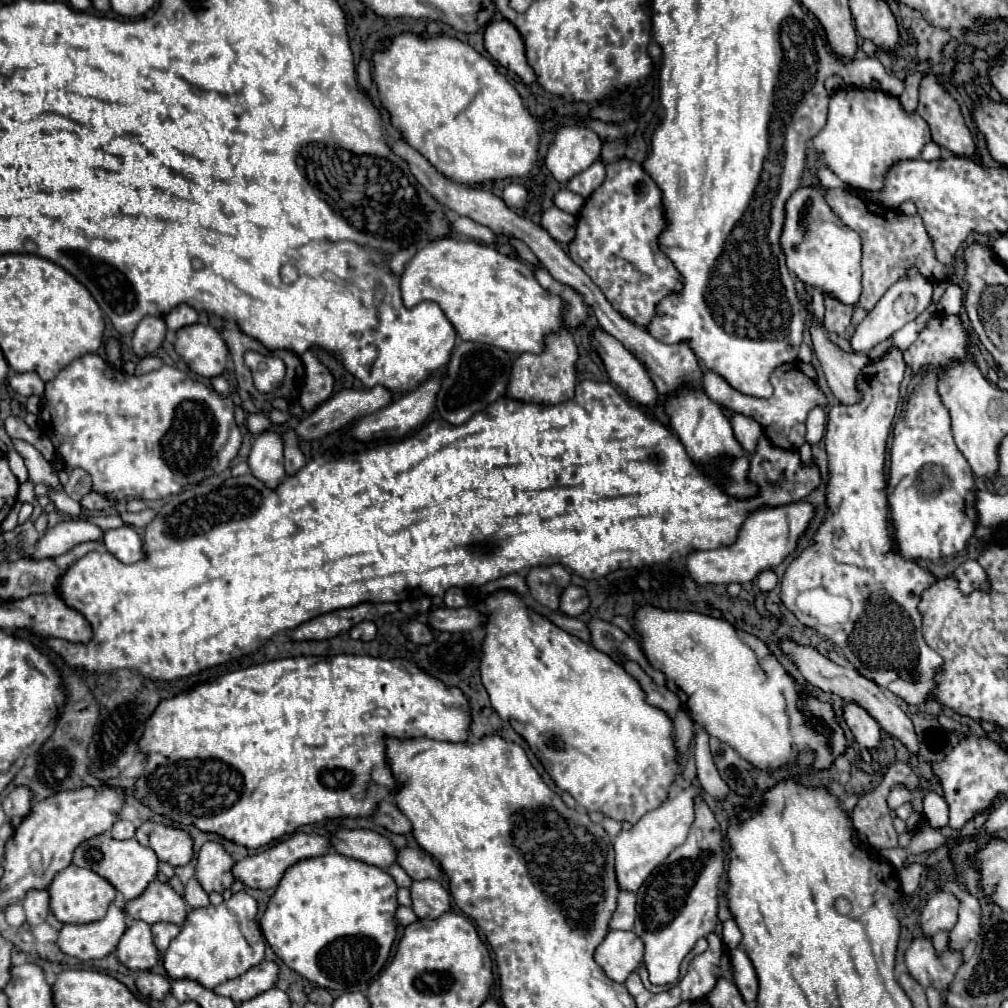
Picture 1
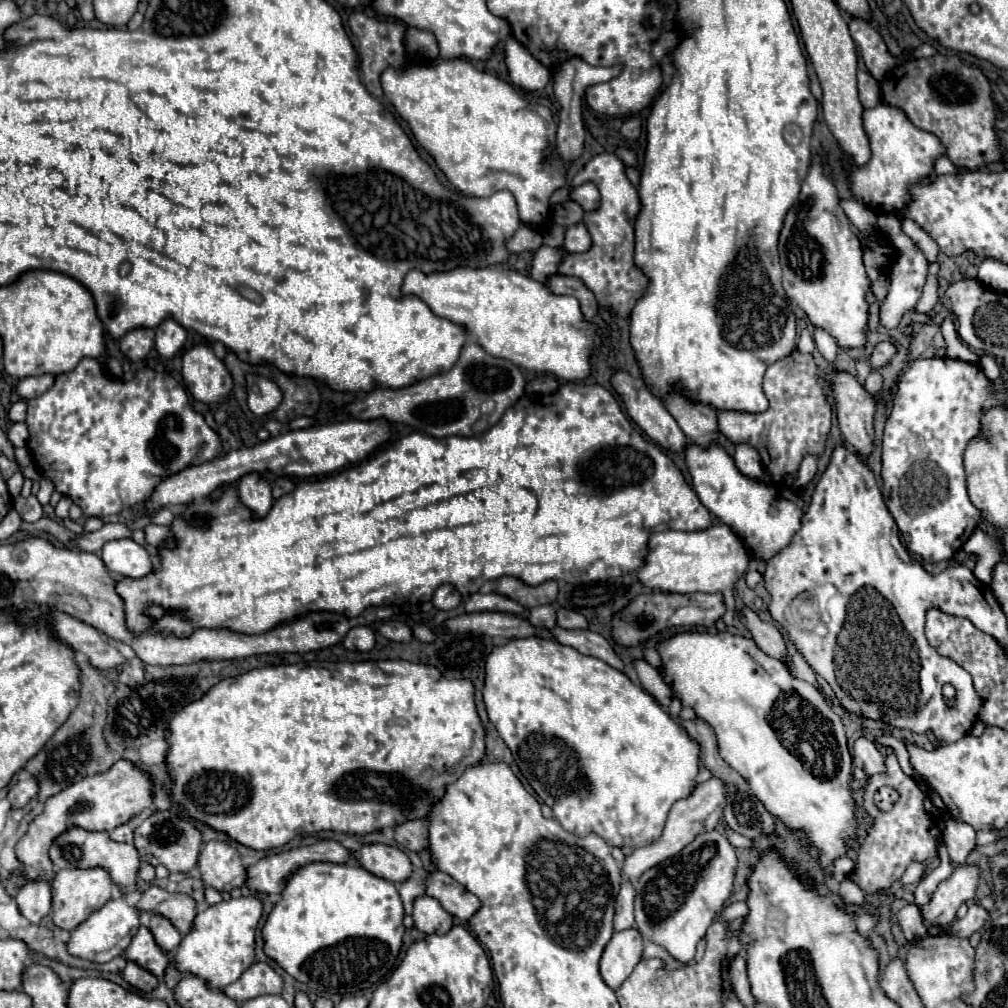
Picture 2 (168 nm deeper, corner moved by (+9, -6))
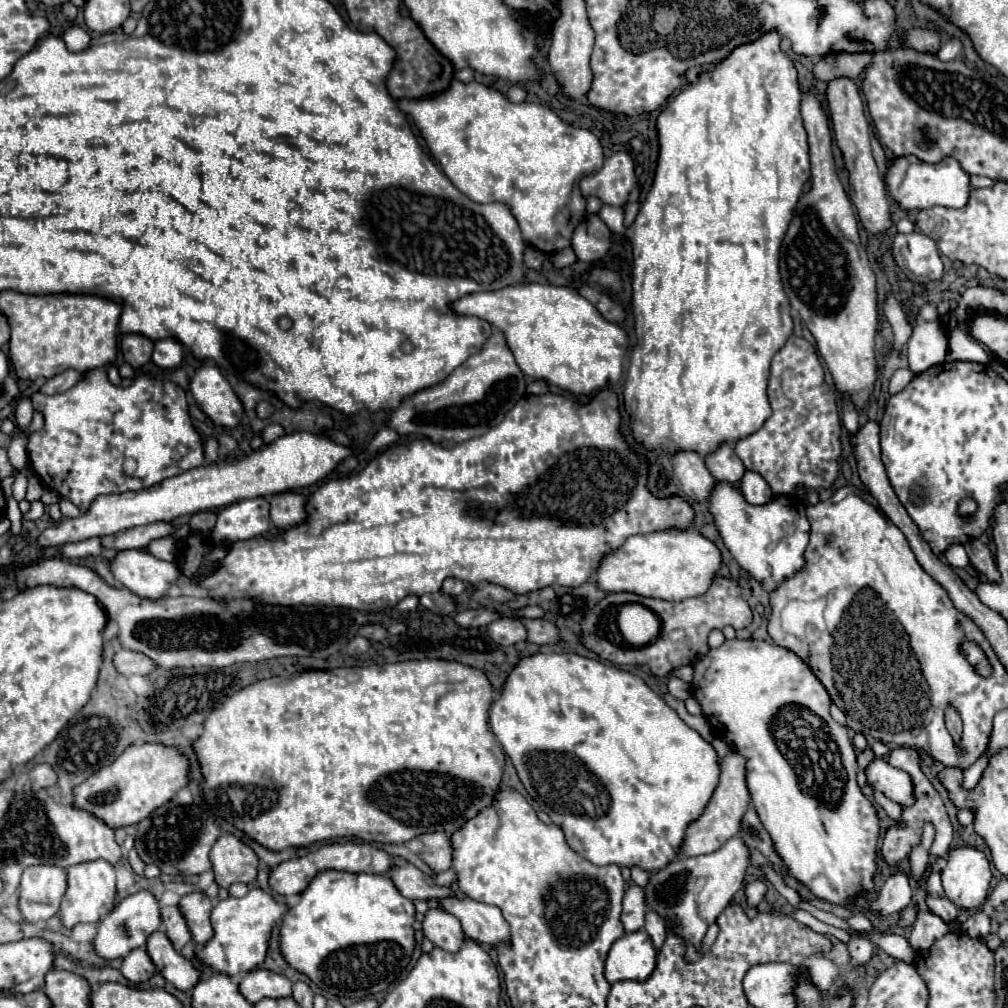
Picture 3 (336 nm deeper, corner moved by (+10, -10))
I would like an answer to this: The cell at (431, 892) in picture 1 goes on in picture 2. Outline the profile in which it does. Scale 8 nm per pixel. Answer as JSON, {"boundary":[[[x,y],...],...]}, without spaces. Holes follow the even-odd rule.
{"boundary":[[[418,897],[414,901],[414,925],[416,929],[420,929],[426,935],[446,935],[454,921],[452,915],[448,911],[444,911],[444,907],[434,899],[434,897]]]}

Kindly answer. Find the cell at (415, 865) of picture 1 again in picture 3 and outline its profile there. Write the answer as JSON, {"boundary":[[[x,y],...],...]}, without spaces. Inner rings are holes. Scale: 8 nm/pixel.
{"boundary":[[[459,895],[443,897],[439,903],[445,911],[453,913],[461,921],[463,933],[469,939],[487,945],[509,941],[509,925],[503,919],[499,907],[475,901],[471,897],[459,897]]]}

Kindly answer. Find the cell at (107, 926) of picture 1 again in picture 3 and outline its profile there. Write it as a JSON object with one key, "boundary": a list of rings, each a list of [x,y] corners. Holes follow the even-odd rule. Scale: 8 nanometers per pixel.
{"boundary":[[[139,891],[135,895],[125,897],[119,905],[113,907],[113,911],[109,911],[99,923],[97,923],[97,933],[93,939],[93,949],[99,957],[103,959],[121,959],[125,957],[129,951],[143,947],[147,937],[157,931],[161,925],[161,917],[159,917],[159,907],[155,897],[149,891]]]}

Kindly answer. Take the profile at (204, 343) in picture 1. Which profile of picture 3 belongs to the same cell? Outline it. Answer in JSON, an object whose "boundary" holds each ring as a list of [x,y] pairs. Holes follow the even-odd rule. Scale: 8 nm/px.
{"boundary":[[[197,367],[189,381],[189,391],[195,397],[201,411],[217,425],[235,427],[241,421],[243,405],[231,389],[229,381],[221,375],[219,367]]]}

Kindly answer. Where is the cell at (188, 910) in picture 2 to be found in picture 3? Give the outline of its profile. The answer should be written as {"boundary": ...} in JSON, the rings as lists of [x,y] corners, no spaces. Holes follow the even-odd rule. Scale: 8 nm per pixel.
{"boundary":[[[189,893],[179,901],[179,911],[185,917],[191,937],[197,945],[205,945],[213,937],[213,929],[209,923],[211,907],[213,903],[205,893]]]}

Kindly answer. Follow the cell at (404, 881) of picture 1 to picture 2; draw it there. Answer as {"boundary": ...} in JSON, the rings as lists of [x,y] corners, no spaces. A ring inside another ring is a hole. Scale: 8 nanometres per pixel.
{"boundary":[[[416,873],[416,877],[400,883],[400,885],[398,885],[398,891],[400,891],[400,897],[402,897],[402,901],[404,901],[404,907],[406,907],[408,913],[410,913],[412,899],[426,895],[426,873]]]}

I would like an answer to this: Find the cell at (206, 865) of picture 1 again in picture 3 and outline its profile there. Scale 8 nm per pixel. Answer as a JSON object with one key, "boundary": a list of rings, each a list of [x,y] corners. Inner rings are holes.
{"boundary":[[[223,833],[215,841],[209,859],[219,887],[227,889],[233,883],[251,883],[257,877],[257,855],[229,833]]]}

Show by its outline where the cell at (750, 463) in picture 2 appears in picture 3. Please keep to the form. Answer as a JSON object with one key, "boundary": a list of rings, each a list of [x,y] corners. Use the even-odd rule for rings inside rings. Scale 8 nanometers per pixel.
{"boundary":[[[745,471],[743,479],[741,479],[741,491],[743,491],[743,497],[751,505],[763,505],[765,501],[769,501],[773,497],[767,481],[755,471]]]}

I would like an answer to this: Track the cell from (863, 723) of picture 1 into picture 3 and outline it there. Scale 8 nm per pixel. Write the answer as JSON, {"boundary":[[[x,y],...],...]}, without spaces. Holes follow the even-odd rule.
{"boundary":[[[873,759],[867,769],[867,783],[881,791],[885,797],[899,805],[911,805],[913,803],[913,785],[905,771],[891,767],[885,759]]]}

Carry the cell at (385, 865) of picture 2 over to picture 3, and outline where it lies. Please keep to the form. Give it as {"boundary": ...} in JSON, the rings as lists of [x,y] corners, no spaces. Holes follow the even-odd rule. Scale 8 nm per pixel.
{"boundary":[[[403,861],[395,863],[389,869],[389,877],[391,877],[393,885],[399,889],[399,893],[407,899],[427,901],[427,899],[441,899],[441,897],[451,895],[449,887],[435,885],[429,875],[425,875],[411,863],[403,863]]]}

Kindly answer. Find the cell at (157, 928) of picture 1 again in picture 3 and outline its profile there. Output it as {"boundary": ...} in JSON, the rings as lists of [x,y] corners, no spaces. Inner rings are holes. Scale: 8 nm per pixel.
{"boundary":[[[173,905],[173,907],[161,907],[161,923],[163,923],[165,935],[169,937],[169,941],[173,943],[173,947],[177,951],[191,941],[191,933],[189,933],[189,929],[185,925],[185,919],[179,913],[177,905]]]}

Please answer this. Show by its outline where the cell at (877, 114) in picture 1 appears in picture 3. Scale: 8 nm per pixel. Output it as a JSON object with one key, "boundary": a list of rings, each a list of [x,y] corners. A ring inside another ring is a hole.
{"boundary":[[[913,155],[905,157],[893,157],[887,163],[887,173],[883,177],[887,195],[905,211],[915,211],[915,209],[929,209],[933,205],[943,205],[943,207],[961,207],[969,199],[969,175],[957,165],[953,157],[945,157],[939,163],[931,165],[925,163]]]}

